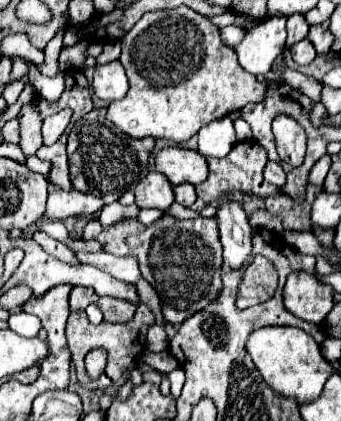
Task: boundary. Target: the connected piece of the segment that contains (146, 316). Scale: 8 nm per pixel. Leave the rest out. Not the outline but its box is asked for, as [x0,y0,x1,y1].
[67,305,155,389]

